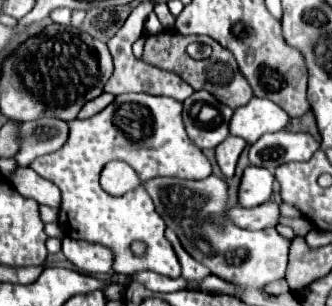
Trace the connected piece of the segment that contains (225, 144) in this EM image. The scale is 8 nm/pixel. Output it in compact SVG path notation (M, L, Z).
M230 135L228 139L224 139L224 141L216 147L216 161L218 161L218 165L220 165L222 173L224 173L228 179L230 179L230 177L234 177L238 157L240 157L240 153L244 151L244 147L246 147L246 145L248 145L248 143L246 143L246 139Z

